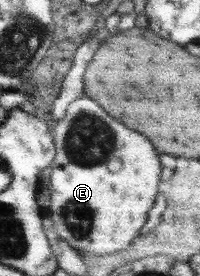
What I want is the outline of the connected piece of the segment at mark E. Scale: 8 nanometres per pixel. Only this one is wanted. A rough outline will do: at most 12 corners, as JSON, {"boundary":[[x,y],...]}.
{"boundary":[[81,96],[52,130],[55,232],[111,254],[159,193],[147,136]]}

